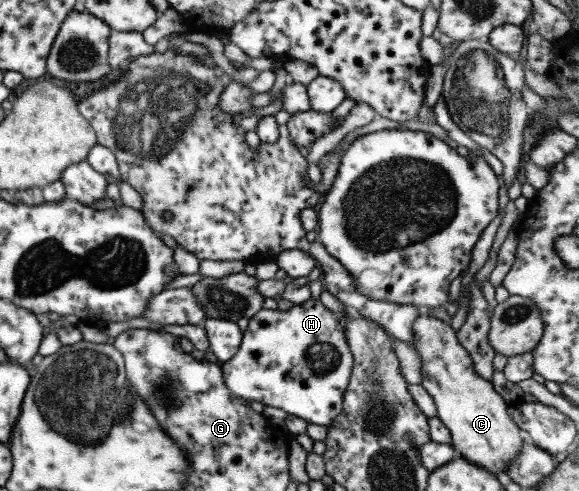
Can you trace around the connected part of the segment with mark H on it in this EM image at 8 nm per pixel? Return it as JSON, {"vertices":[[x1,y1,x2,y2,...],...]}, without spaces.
{"vertices":[[310,297,286,311,261,308,248,319,238,351,220,368,233,395,326,426,341,412,352,356,343,325,316,297]]}

